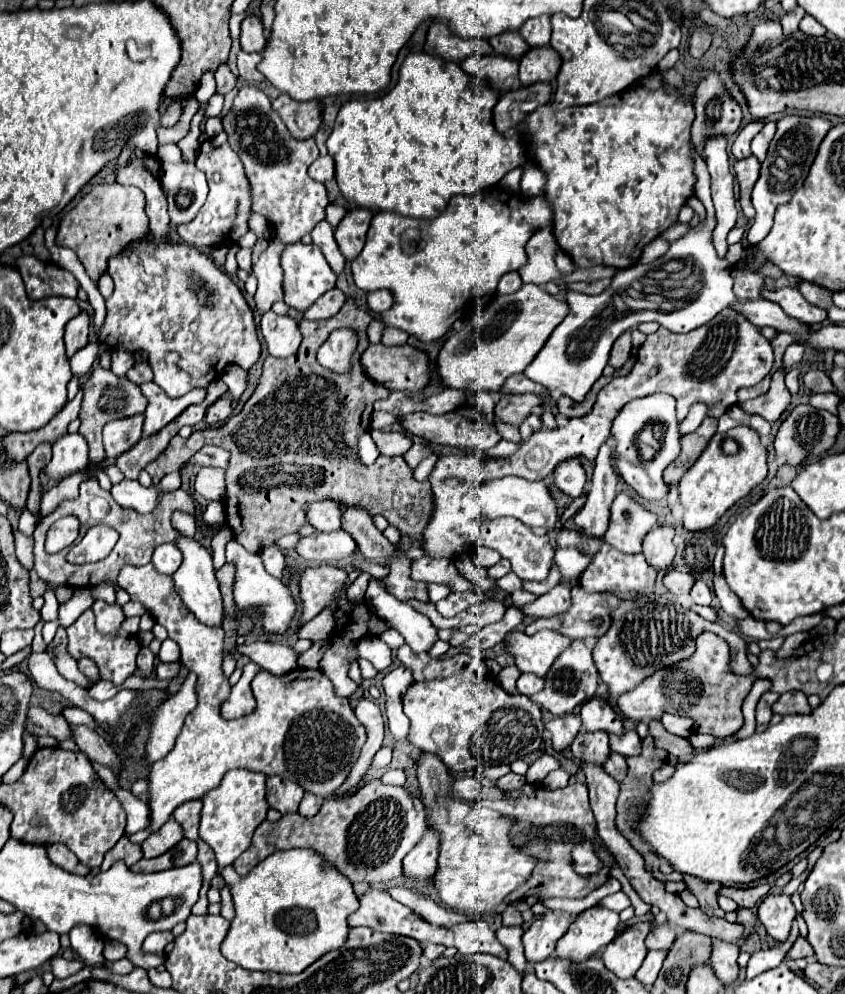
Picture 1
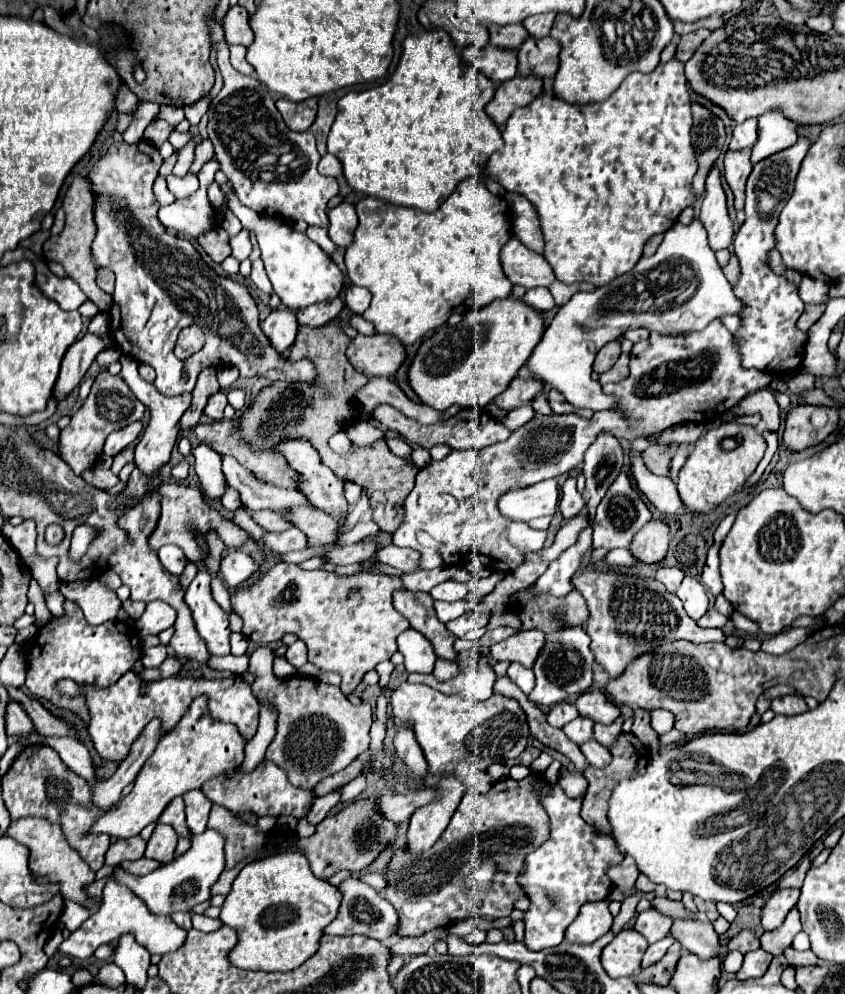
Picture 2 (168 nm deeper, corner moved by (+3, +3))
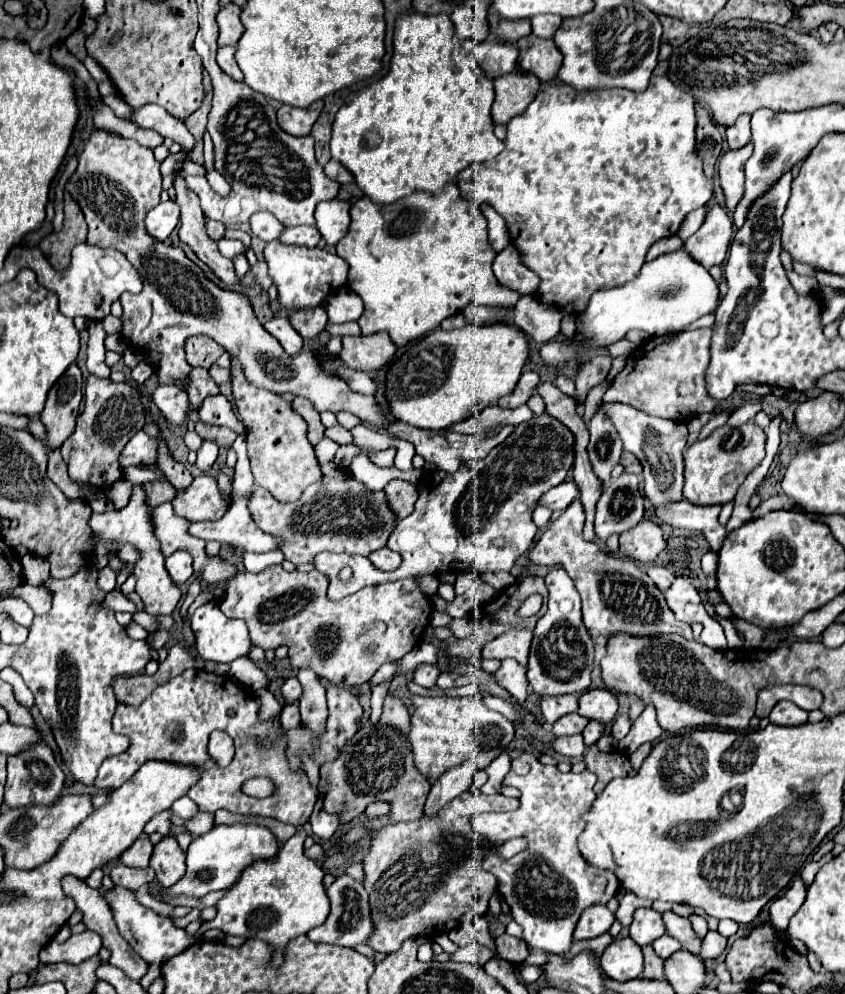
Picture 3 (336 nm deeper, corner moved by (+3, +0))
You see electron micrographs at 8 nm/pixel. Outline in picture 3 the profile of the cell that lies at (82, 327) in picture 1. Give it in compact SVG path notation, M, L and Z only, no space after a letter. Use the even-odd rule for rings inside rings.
M71 364L49 390L45 408L41 412L41 422L47 428L49 448L59 448L73 432L75 418L79 414L79 404L83 398L81 384L83 380L79 366Z

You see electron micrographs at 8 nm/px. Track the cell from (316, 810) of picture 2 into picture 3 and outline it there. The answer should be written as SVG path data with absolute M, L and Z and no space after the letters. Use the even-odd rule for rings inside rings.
M299 828L279 850L277 860L258 860L243 870L239 882L217 902L217 916L205 924L205 928L219 928L225 934L259 938L273 948L269 966L283 966L285 946L297 938L321 926L329 916L329 898L325 894L321 866L303 854L303 842L307 832Z

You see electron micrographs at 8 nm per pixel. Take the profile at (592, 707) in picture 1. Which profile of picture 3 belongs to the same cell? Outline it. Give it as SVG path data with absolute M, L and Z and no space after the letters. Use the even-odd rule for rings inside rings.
M587 690L579 698L579 714L589 720L599 720L603 724L613 722L617 708L617 696L609 690Z

